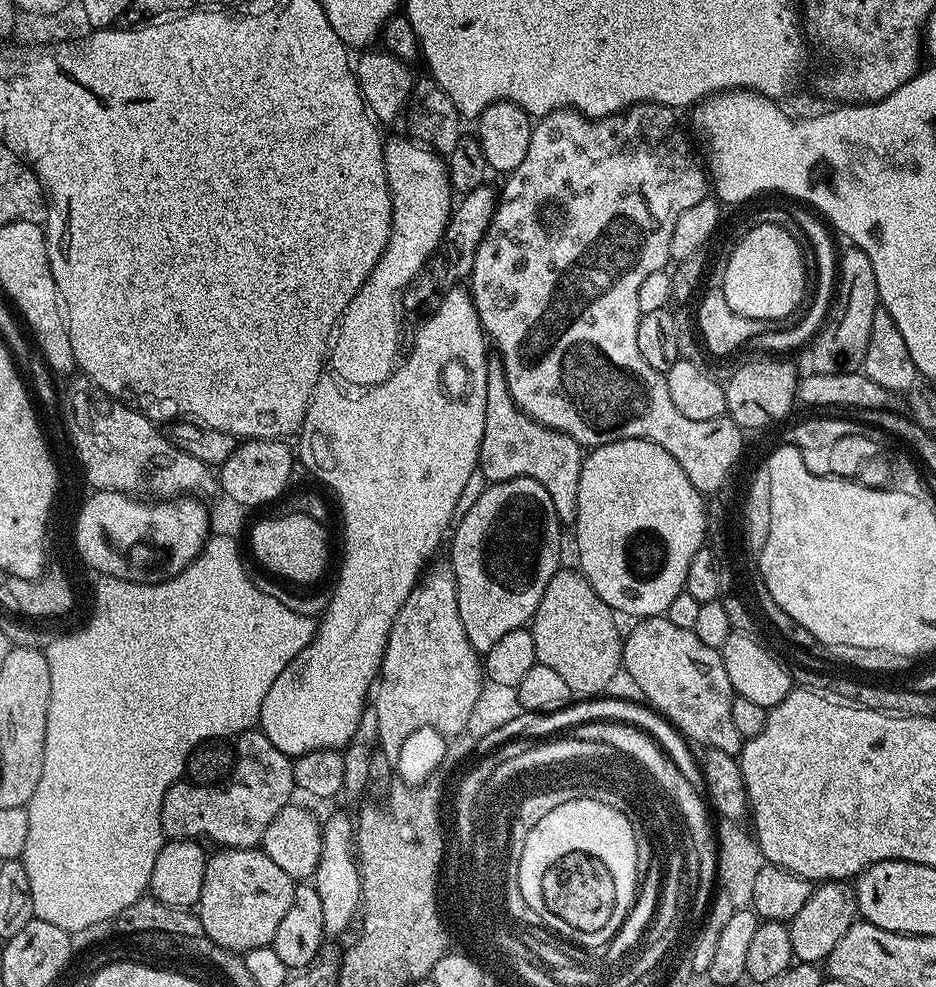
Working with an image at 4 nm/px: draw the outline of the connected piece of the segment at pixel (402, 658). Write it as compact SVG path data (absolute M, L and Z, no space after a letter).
M433 559L424 569L410 597L395 616L376 680L371 703L378 710L378 748L389 758L395 758L406 738L420 727L436 728L448 738L463 733L484 685L481 657L470 646L458 612L457 574L451 559L440 559Z

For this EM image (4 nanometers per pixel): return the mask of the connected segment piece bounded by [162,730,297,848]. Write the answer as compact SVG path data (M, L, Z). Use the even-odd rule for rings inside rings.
M249 730L243 733L243 740L244 749L235 757L234 771L223 786L191 782L170 786L162 802L162 830L168 840L203 838L226 848L254 848L263 841L274 814L285 808L297 791L293 761L264 732Z

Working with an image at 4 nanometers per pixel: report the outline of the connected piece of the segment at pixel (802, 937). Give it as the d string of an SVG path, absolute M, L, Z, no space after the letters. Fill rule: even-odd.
M842 880L817 883L810 898L806 898L806 906L802 906L787 925L795 959L801 964L819 965L824 962L857 920L856 893L851 883Z

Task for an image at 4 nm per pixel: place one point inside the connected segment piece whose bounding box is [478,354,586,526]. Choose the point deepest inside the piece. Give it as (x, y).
(513, 446)

